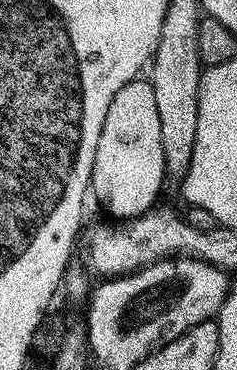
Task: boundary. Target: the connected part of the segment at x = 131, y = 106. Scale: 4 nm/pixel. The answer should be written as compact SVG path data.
M135 79L127 83L124 87L120 87L120 91L116 91L116 95L112 99L112 103L108 103L108 115L104 115L104 127L100 131L100 143L96 143L96 159L92 167L92 175L90 176L90 188L93 196L98 196L98 201L111 213L112 216L118 217L114 219L129 219L138 217L142 213L148 213L155 208L158 192L162 189L162 181L167 180L166 164L164 163L164 147L160 143L160 114L156 111L156 91L149 80Z

